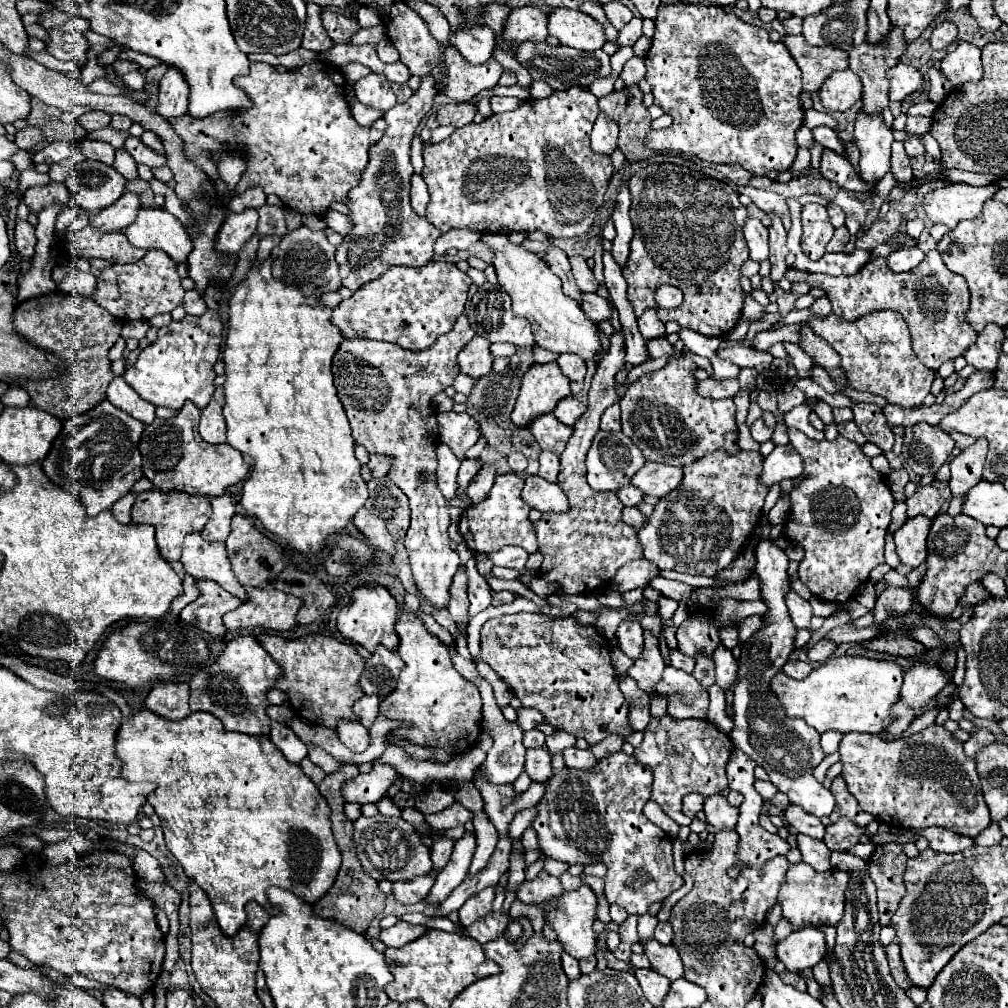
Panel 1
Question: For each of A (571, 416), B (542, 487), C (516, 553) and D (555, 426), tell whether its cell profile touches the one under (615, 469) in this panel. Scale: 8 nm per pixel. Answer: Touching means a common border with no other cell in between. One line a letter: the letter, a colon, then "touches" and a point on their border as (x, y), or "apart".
A: apart
B: apart
C: apart
D: apart

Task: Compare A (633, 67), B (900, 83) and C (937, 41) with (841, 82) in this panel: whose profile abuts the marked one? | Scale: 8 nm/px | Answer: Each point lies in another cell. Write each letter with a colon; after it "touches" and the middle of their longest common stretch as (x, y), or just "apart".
A: apart
B: apart
C: apart

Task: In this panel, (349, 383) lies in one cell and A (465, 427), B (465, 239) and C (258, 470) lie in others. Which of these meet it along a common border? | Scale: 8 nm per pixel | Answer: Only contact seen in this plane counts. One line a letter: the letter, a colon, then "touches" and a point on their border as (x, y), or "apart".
A: touches (438, 426)
B: apart
C: touches (338, 396)

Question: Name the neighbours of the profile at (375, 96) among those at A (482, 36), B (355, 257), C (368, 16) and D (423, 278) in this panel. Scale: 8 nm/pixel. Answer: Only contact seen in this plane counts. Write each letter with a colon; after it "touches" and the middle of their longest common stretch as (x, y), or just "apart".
A: apart
B: touches (391, 107)
C: apart
D: apart

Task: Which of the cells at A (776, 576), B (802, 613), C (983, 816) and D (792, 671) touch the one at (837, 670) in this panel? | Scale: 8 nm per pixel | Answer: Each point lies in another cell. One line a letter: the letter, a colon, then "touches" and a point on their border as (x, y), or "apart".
A: touches (785, 710)
B: apart
C: touches (862, 732)
D: touches (796, 678)

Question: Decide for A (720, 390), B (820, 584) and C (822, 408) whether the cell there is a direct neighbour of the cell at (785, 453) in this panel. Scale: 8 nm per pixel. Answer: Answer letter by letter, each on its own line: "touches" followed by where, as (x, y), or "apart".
A: apart
B: touches (800, 455)
C: apart

